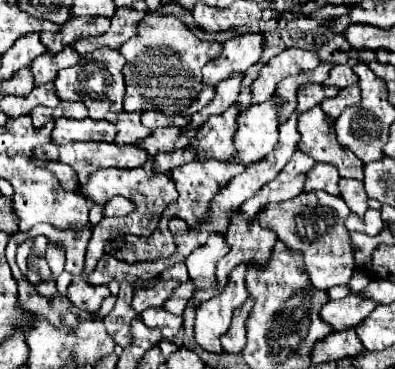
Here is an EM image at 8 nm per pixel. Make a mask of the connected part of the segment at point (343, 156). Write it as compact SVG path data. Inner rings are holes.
M314 106L298 116L298 132L302 136L298 150L314 158L316 162L334 164L342 178L362 180L364 164L350 150L336 144L336 132L332 130L330 120L320 110L320 106Z

